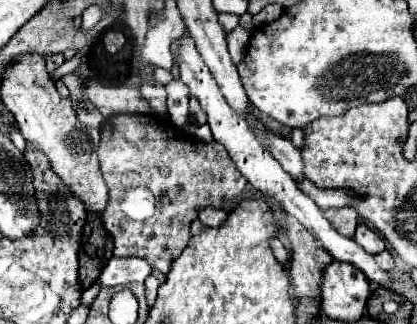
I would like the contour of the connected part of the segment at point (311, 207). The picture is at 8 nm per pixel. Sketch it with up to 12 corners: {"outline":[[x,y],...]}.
{"outline":[[193,38],[179,40],[181,82],[207,112],[213,138],[261,194],[387,286],[389,274],[337,234],[307,194],[221,96]]}

